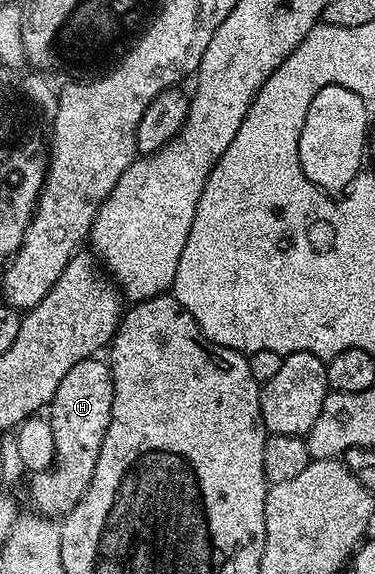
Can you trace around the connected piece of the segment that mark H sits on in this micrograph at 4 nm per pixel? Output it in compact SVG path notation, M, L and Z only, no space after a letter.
M92 356L73 364L65 372L65 380L57 384L57 392L49 404L49 421L55 441L55 461L48 470L32 473L31 490L35 498L51 516L66 516L80 502L93 480L97 456L109 428L113 412L113 384L111 367Z

